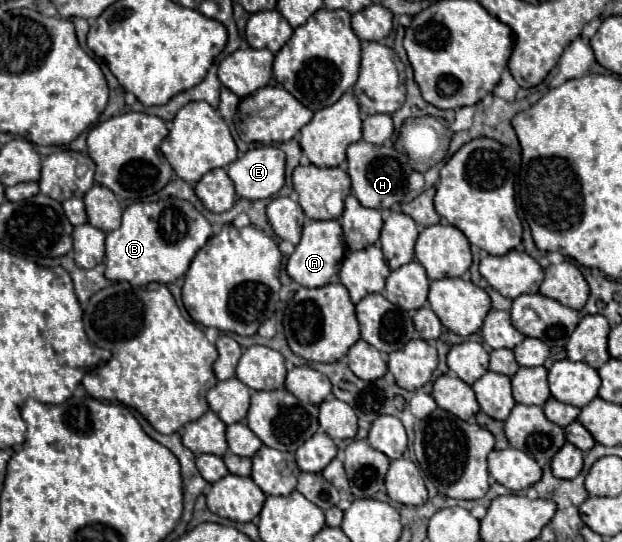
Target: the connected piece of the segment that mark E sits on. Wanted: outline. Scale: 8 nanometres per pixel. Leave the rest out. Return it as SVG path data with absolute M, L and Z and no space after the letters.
M258 146L242 154L236 162L232 162L226 172L232 178L236 186L236 194L246 200L260 200L260 198L272 198L282 186L284 186L284 166L286 156L276 146Z

